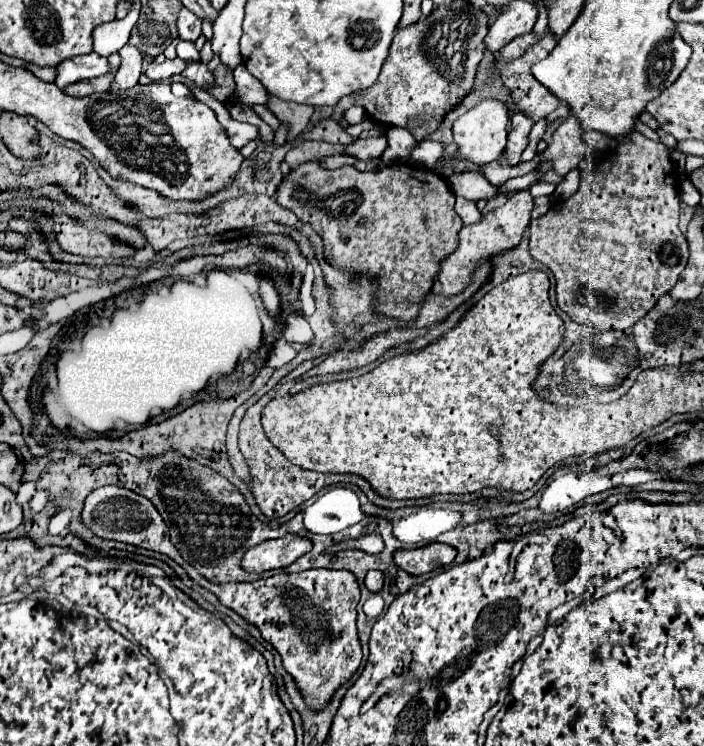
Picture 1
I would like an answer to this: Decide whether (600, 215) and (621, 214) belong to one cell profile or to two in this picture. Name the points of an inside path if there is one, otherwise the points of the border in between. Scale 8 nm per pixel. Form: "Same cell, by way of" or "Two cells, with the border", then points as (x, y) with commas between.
Same cell, by way of (609, 218)

